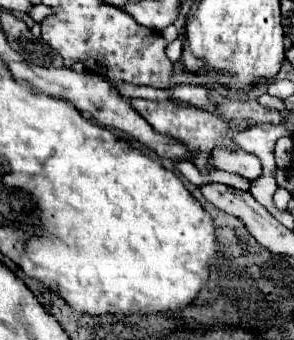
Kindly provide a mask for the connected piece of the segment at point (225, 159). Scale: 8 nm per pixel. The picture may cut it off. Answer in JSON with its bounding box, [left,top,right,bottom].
[213,150,263,180]

